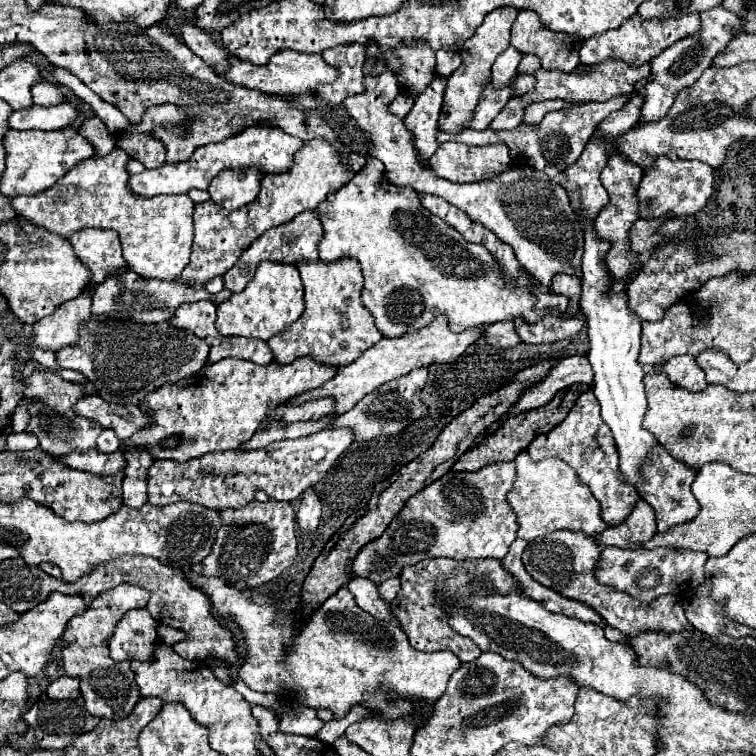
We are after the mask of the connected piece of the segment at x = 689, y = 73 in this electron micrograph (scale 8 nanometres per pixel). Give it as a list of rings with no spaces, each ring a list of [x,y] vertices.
[[[715,6],[707,12],[703,12],[701,20],[703,20],[703,28],[699,34],[689,36],[689,40],[675,42],[673,46],[665,48],[655,60],[651,60],[651,72],[655,74],[655,80],[645,86],[643,112],[639,118],[641,124],[643,122],[657,122],[657,120],[665,118],[675,96],[683,88],[687,88],[699,80],[699,76],[711,66],[713,58],[727,46],[727,42],[731,38],[735,38],[735,30],[741,26],[741,20],[733,12],[727,12],[723,6]]]

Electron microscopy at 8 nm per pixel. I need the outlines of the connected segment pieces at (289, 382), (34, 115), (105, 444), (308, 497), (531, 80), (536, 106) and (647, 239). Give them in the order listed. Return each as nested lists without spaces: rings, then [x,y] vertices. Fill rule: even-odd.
[[[225,358],[215,364],[207,364],[189,380],[163,384],[157,392],[151,392],[143,400],[141,408],[153,412],[155,422],[149,428],[137,432],[135,438],[123,440],[123,448],[143,446],[153,458],[171,458],[179,462],[199,458],[207,452],[235,450],[253,436],[269,408],[275,408],[307,390],[319,388],[319,384],[327,382],[331,376],[335,376],[335,368],[317,364],[311,358],[299,358],[287,366],[275,362],[259,366],[239,358]],[[171,434],[181,438],[179,446],[175,450],[159,448],[159,442]]]
[[[71,102],[49,106],[49,108],[33,104],[31,108],[15,110],[9,116],[9,126],[15,130],[31,130],[31,128],[65,130],[75,122],[75,118],[79,114],[81,114],[81,110]]]
[[[103,430],[101,436],[97,438],[97,450],[101,450],[101,452],[111,454],[111,452],[117,452],[119,448],[121,448],[121,440],[111,430]]]
[[[307,488],[307,492],[303,492],[301,496],[301,504],[297,510],[297,524],[303,532],[313,532],[319,524],[319,518],[321,518],[321,502],[315,490]]]
[[[517,74],[513,80],[513,96],[523,96],[535,88],[535,76],[533,74]]]
[[[555,98],[555,100],[549,100],[549,102],[547,102],[547,100],[543,100],[543,102],[533,102],[533,104],[529,104],[529,106],[525,108],[523,122],[525,122],[525,124],[529,124],[529,126],[533,126],[533,124],[539,124],[547,112],[561,110],[561,108],[571,108],[571,106],[575,106],[575,104],[573,104],[573,102],[559,100],[559,98]]]
[[[655,218],[655,220],[637,220],[633,226],[631,226],[631,232],[629,232],[629,240],[633,244],[633,250],[637,254],[649,250],[649,248],[655,248],[659,244],[659,238],[657,236],[657,228],[661,226],[661,222],[667,220],[667,218]]]

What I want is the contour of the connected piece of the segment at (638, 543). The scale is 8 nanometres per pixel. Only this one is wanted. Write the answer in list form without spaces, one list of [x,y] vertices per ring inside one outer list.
[[[639,500],[623,524],[615,528],[607,528],[593,538],[601,546],[623,546],[623,548],[637,550],[643,548],[643,544],[651,540],[655,534],[657,528],[653,518],[653,508],[645,500]]]

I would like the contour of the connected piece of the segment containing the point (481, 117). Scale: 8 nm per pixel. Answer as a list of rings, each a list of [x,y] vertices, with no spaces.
[[[511,82],[505,88],[501,88],[501,90],[495,90],[495,88],[491,88],[491,84],[487,84],[485,90],[483,90],[483,94],[481,94],[481,100],[479,100],[477,110],[475,110],[475,118],[469,124],[469,128],[473,128],[473,130],[485,130],[489,126],[489,122],[509,102],[509,98],[511,98]]]

